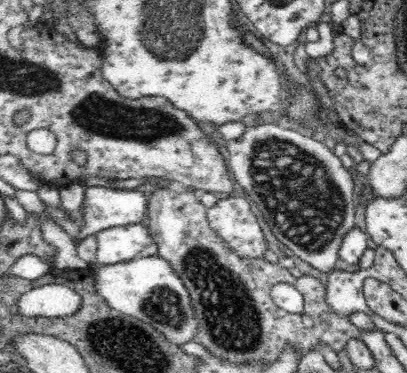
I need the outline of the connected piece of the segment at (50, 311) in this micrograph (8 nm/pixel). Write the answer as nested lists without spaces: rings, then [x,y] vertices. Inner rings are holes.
[[[49,284],[30,289],[16,309],[28,317],[65,317],[82,308],[82,298],[66,285]]]

